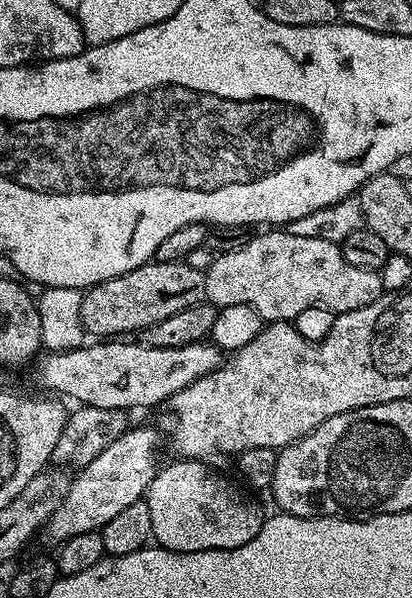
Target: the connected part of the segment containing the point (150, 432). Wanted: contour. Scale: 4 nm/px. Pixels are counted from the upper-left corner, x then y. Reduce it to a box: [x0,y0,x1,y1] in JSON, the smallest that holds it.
[45,426,160,541]

